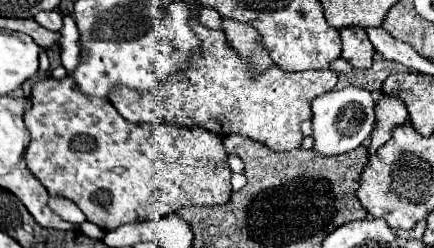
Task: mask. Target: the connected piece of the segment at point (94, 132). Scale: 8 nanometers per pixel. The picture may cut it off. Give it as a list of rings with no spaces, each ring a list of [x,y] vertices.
[[[65,76],[63,80],[55,80],[55,78],[39,80],[33,86],[31,102],[33,102],[33,108],[25,112],[25,126],[31,132],[31,142],[25,152],[27,168],[35,174],[37,180],[41,180],[41,184],[45,184],[49,194],[61,194],[61,196],[71,198],[83,210],[87,220],[97,224],[103,230],[115,230],[117,226],[129,224],[129,222],[143,222],[143,220],[161,218],[171,212],[177,212],[183,206],[207,206],[209,208],[209,206],[225,204],[231,198],[231,168],[227,162],[227,152],[221,144],[221,136],[215,136],[215,132],[205,132],[205,128],[181,128],[181,126],[173,126],[173,124],[155,124],[155,126],[153,124],[131,124],[107,100],[81,94],[77,90],[75,82],[69,80],[69,76]]]

